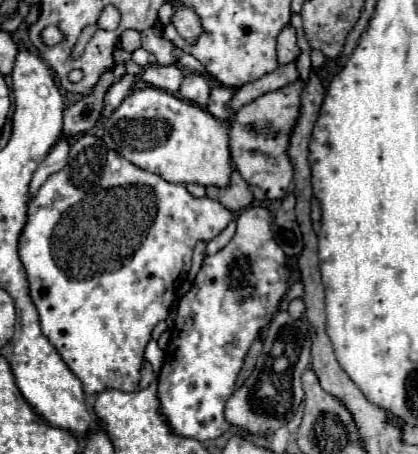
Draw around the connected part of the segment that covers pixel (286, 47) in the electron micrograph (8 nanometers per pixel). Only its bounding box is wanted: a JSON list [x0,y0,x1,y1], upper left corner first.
[278,25,300,65]

